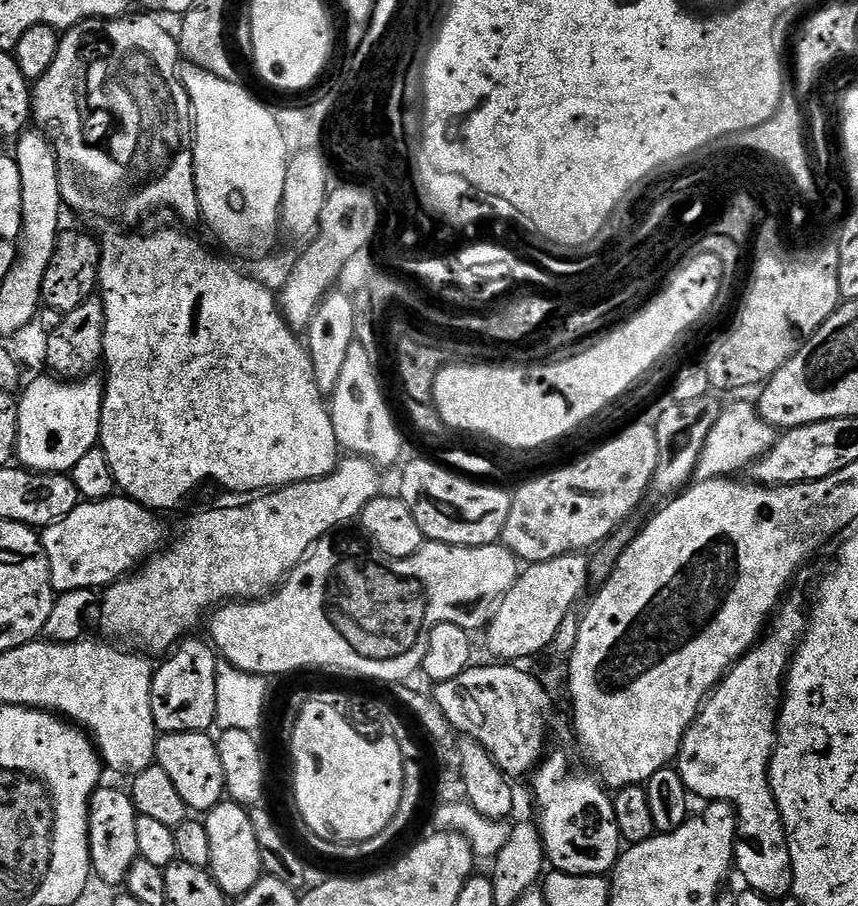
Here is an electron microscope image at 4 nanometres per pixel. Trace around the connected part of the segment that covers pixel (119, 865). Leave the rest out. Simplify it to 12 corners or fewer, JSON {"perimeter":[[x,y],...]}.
{"perimeter":[[97,787],[88,801],[95,879],[120,886],[140,854],[127,791]]}

